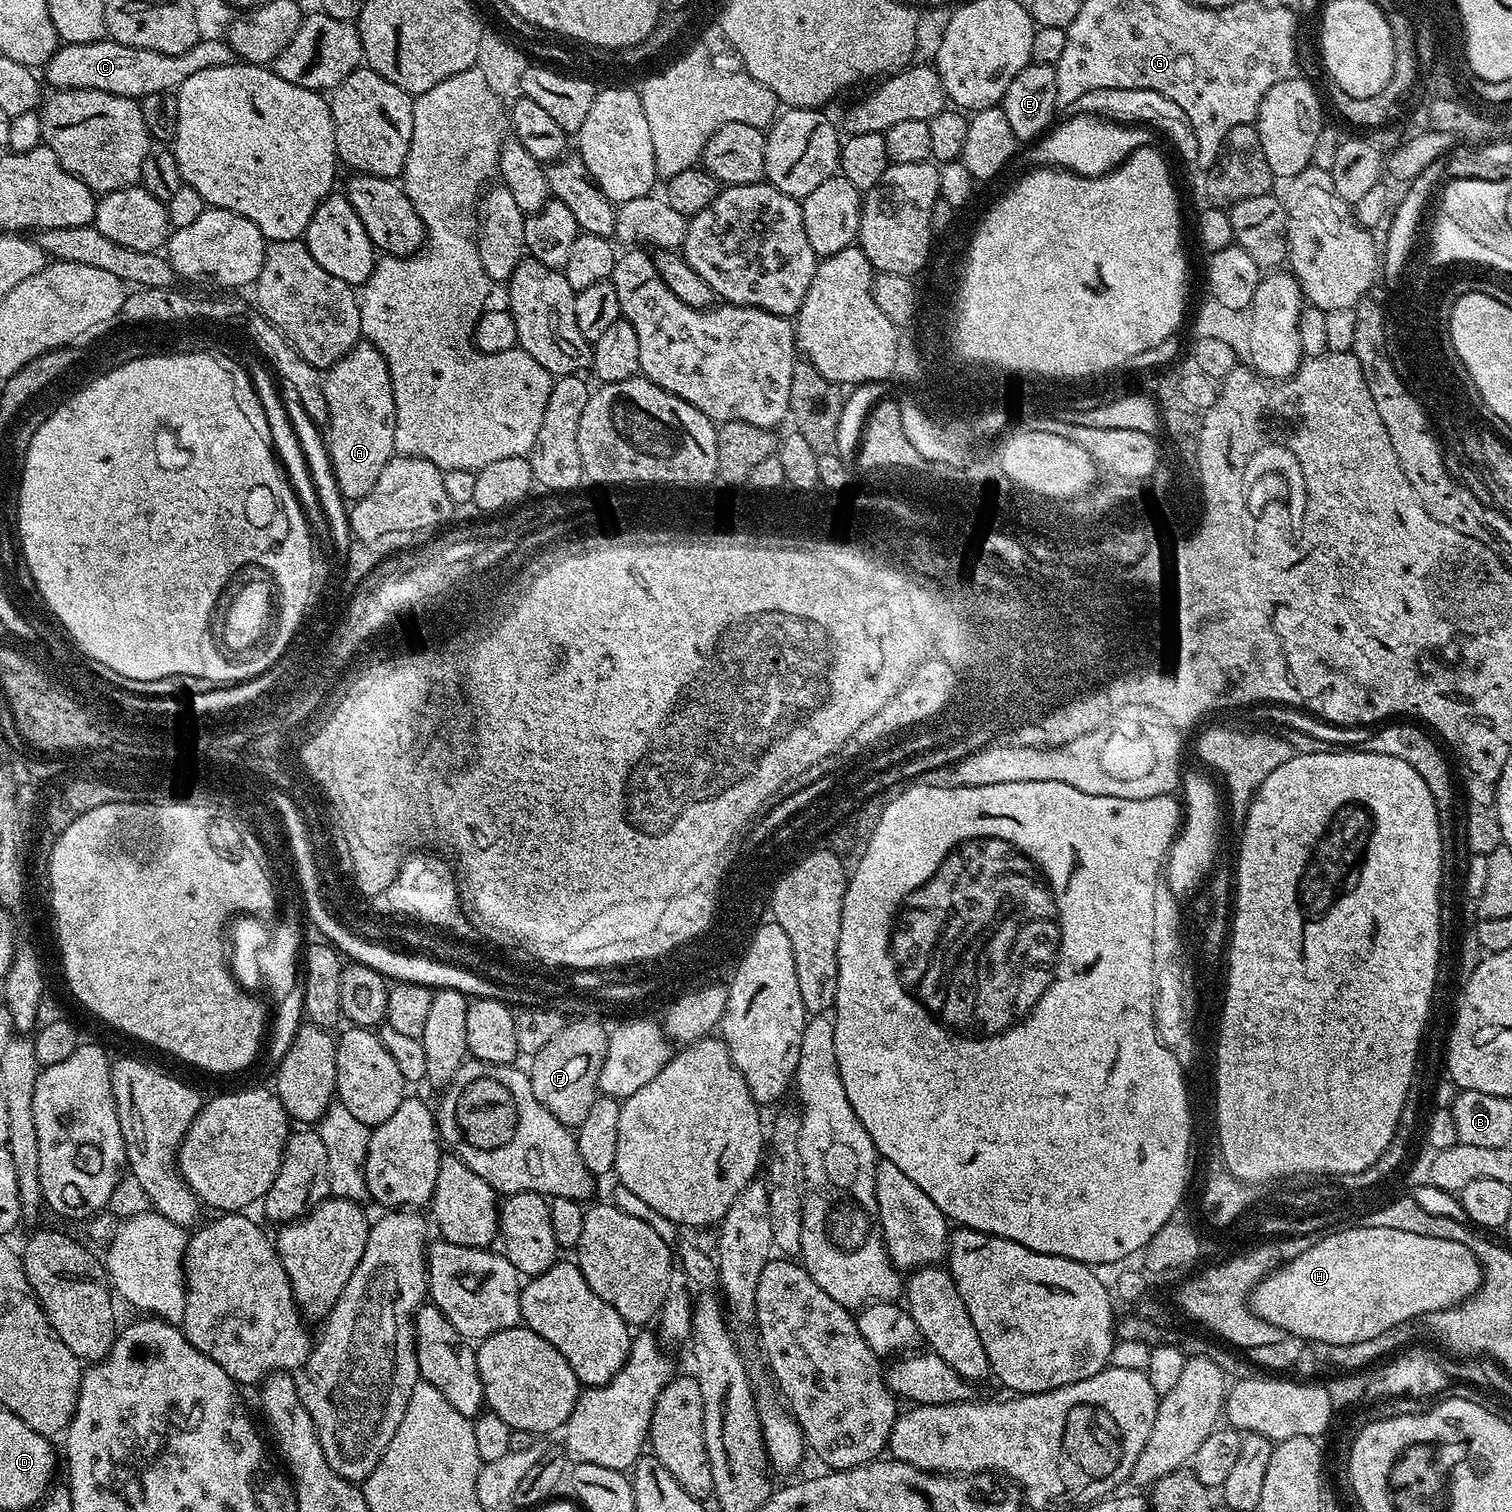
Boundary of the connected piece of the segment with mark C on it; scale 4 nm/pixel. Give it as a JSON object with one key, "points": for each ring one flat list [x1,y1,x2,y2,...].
{"points":[[114,39,95,40,89,44,64,44,53,54,46,65,48,80,56,90,69,88,89,88,118,96,128,96,139,101,141,96,155,92,172,92,179,89,190,74,198,74,198,70,214,70,218,66,230,66,237,63,238,57,227,39,201,40,190,50,177,56,163,56,160,52,142,50,134,46,120,44]]}

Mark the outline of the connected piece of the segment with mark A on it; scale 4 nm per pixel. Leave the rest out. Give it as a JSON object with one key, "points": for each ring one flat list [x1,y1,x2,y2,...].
{"points":[[368,342,357,343,338,363,327,369,324,404,328,407,326,443,334,478,345,501,365,497,378,482,382,466,396,452,396,403,392,393,392,375,379,348]]}

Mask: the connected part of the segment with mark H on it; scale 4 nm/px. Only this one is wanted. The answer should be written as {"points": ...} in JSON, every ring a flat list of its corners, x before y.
{"points":[[1344,1226,1319,1239,1317,1244,1309,1243,1302,1254,1272,1269,1250,1295,1250,1307,1258,1318,1270,1322,1281,1333,1299,1336,1301,1340,1316,1344,1366,1342,1366,1338,1378,1338,1378,1334,1386,1334,1386,1330,1427,1313,1451,1309,1473,1297,1481,1286,1480,1259,1467,1244,1423,1237,1386,1226]]}

